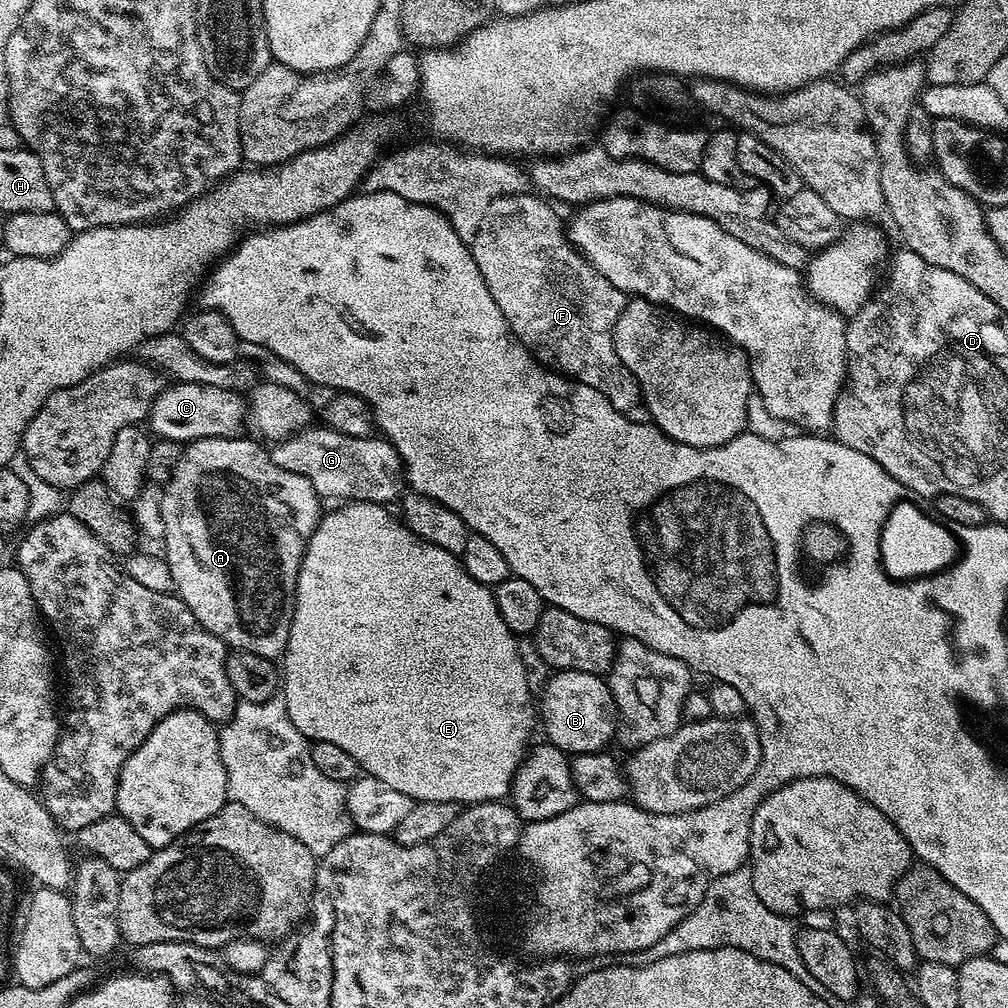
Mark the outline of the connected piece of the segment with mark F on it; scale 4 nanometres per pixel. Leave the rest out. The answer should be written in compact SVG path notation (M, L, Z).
M523 192L517 196L494 198L486 210L486 218L482 218L482 226L478 226L478 234L474 234L470 242L472 257L478 262L478 270L482 270L490 298L498 302L498 310L502 310L510 330L535 359L570 380L594 386L598 394L610 398L614 410L631 413L631 408L641 403L640 387L634 374L630 374L618 358L612 337L618 314L625 306L625 293L612 287L612 283L577 252L568 239L565 221L560 221L559 214L551 207L553 205L540 194Z

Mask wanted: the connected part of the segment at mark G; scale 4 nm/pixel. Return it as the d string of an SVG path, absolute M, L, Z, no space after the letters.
M309 426L284 440L275 441L270 451L277 466L302 474L321 498L333 496L336 502L365 500L388 506L391 500L392 503L399 501L406 488L404 464L398 450L394 450L390 441L375 435L350 438L332 428Z

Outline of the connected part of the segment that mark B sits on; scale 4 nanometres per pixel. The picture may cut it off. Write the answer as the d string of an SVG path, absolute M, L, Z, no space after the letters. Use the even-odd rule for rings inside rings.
M582 670L553 671L538 696L538 720L542 728L544 724L547 743L558 746L566 754L605 751L616 734L616 705L612 702L607 679Z

